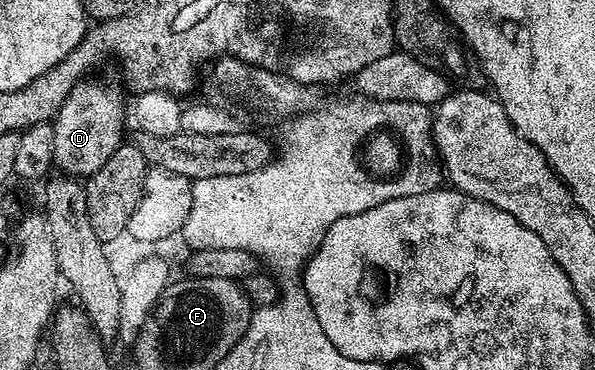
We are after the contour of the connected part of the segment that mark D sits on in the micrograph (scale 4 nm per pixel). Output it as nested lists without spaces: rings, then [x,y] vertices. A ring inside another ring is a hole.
[[[84,78],[65,98],[54,118],[53,154],[54,163],[63,167],[64,173],[75,178],[86,178],[93,175],[115,151],[125,143],[123,136],[123,119],[128,119],[129,108],[123,105],[123,92],[107,80]]]

